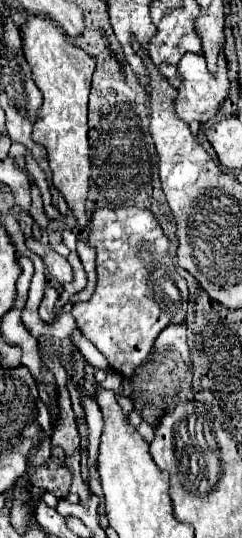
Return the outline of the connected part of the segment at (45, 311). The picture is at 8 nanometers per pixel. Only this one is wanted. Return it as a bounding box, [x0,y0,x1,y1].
[39,286,59,324]

